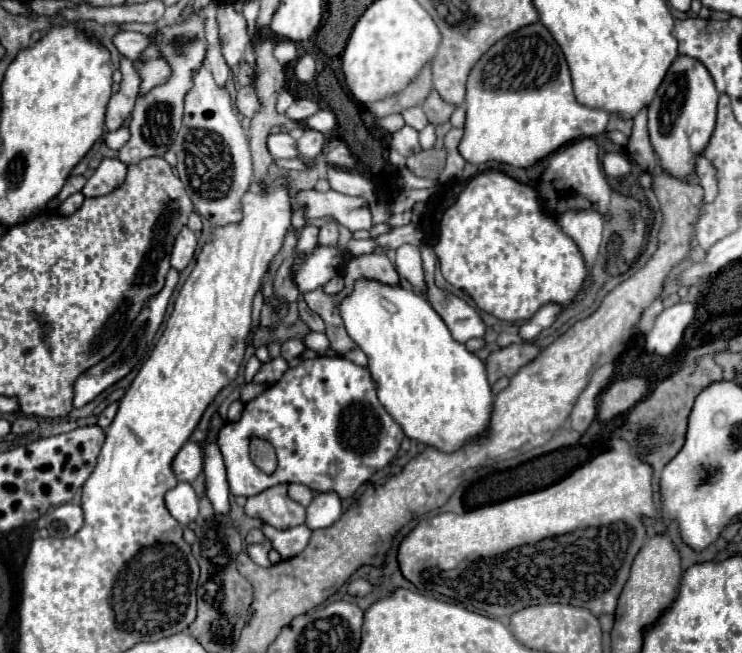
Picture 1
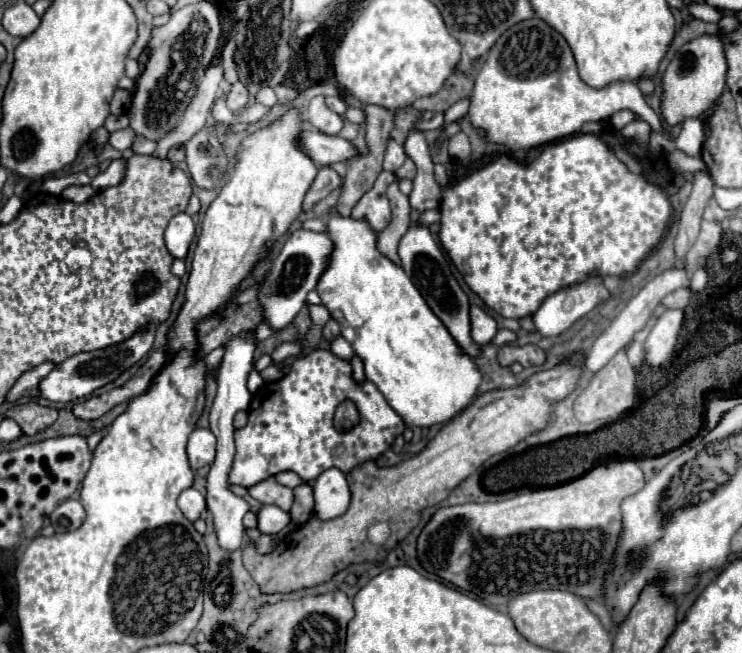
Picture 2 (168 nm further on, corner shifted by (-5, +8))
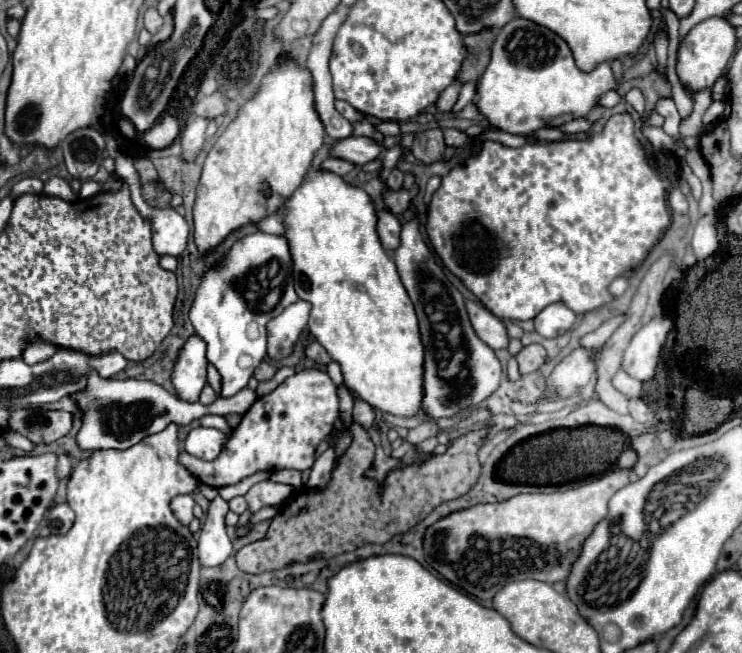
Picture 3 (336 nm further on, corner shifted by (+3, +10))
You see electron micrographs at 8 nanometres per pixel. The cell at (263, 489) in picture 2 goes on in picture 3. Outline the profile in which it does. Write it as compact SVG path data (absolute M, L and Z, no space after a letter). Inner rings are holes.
M260 481L254 487L250 487L250 491L244 497L248 501L248 509L254 513L266 505L282 505L284 501L288 501L292 497L292 493L294 493L292 485Z

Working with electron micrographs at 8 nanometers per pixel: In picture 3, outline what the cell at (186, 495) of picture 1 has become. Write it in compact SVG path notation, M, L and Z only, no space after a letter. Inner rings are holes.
M178 495L172 499L170 503L170 509L174 513L174 517L182 523L182 525L190 525L190 521L194 519L192 515L192 507L194 507L194 499L190 495Z

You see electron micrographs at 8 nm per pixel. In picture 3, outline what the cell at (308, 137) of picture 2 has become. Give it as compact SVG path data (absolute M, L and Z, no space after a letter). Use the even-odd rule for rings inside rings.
M348 137L348 139L338 141L330 153L334 157L352 161L354 165L364 165L368 161L378 159L382 151L384 151L384 145L370 137Z

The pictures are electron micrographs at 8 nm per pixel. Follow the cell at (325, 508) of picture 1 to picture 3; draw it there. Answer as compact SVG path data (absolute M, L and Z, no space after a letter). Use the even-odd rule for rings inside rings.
M328 447L322 455L316 457L306 487L308 487L308 489L322 489L322 487L330 481L332 465L334 465L334 449Z

